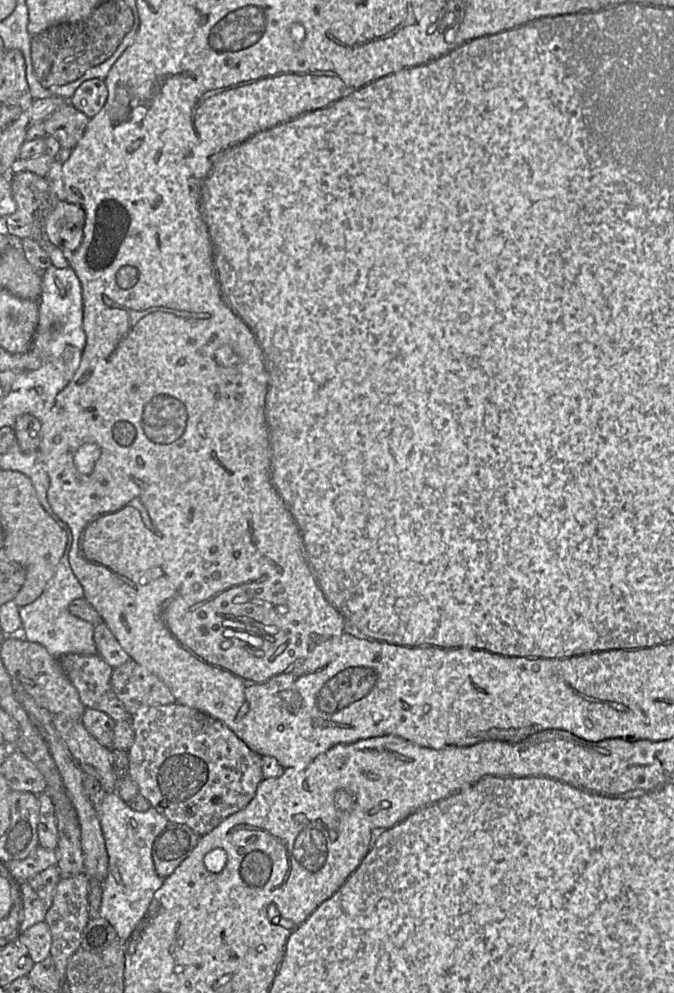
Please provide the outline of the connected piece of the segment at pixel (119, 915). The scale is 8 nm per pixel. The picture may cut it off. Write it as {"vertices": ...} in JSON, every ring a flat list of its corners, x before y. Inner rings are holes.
{"vertices":[[115,791,106,793,96,809,109,858,107,876,101,883,99,917,106,919,115,928,117,938,126,942,164,882,155,871,152,846,170,821,153,807,146,811,130,808]]}

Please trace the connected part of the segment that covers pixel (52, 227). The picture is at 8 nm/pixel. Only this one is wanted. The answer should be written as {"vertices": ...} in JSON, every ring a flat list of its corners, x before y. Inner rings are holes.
{"vertices":[[60,201,49,213,46,219,46,233,63,253,69,253,71,248,65,245,65,241,78,243,83,237,85,213,82,207,74,203]]}

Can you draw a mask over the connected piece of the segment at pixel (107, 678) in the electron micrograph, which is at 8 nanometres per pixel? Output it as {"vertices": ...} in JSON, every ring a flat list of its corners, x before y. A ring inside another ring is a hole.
{"vertices":[[66,654,58,658,63,671,77,689,80,701,89,709,106,713,113,720,131,716,111,686,113,668,98,654]]}

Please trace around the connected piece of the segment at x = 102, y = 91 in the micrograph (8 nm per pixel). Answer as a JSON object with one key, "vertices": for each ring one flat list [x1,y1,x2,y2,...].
{"vertices":[[93,78,83,82,69,99,69,102,91,119,103,108,107,96,105,81]]}

